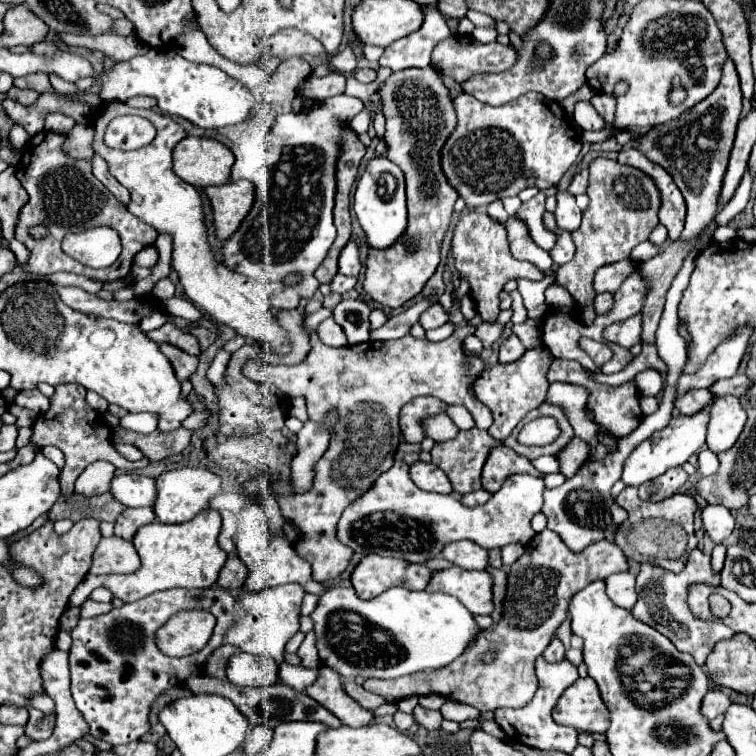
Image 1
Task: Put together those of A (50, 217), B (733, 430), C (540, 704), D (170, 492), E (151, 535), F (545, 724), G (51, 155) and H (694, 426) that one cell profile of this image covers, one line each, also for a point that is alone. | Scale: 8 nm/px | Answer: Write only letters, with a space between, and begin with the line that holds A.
A G
B
C F
D
E
H

